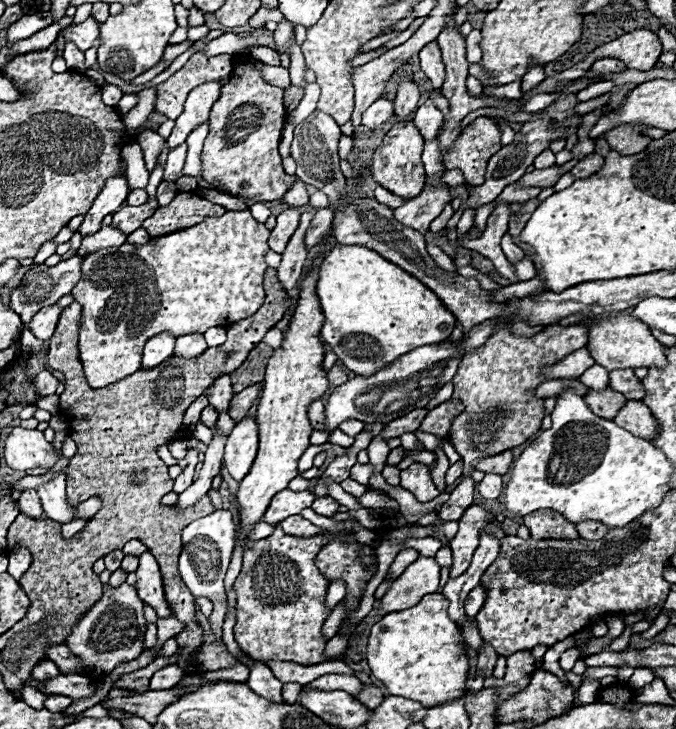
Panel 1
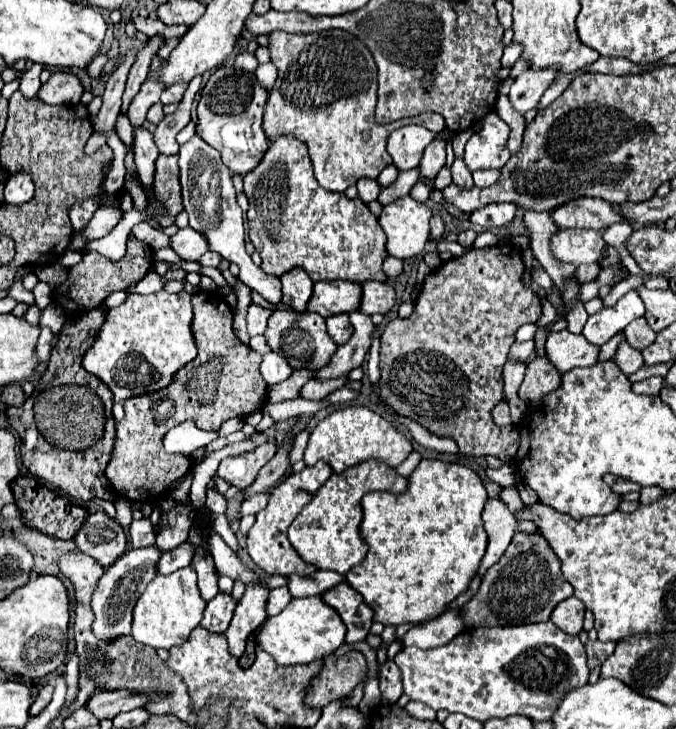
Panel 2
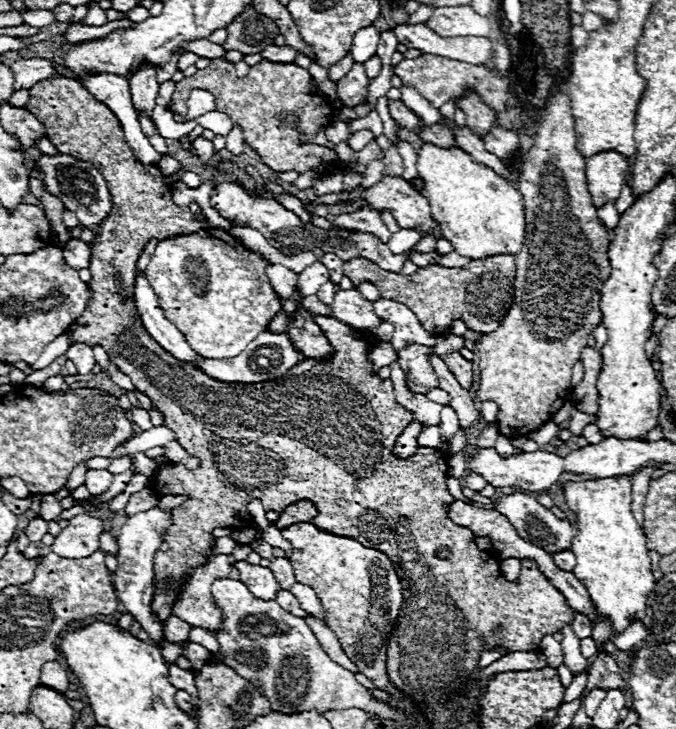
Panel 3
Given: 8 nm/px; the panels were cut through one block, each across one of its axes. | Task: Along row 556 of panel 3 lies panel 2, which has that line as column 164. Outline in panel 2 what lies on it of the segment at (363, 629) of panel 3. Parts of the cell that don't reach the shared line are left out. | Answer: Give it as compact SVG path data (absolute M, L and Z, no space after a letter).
M156 292L148 296L130 294L120 306L106 312L94 344L82 358L82 368L110 388L114 402L162 390L172 384L182 366L196 358L192 314L188 292Z

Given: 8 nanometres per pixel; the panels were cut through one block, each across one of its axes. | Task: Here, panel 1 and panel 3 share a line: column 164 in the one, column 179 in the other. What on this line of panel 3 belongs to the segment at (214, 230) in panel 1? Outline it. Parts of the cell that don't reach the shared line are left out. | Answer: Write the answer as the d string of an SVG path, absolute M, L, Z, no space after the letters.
M206 228L204 236L200 232L194 232L160 240L144 274L160 300L164 316L184 334L190 348L200 356L222 360L242 352L242 348L246 348L246 344L254 340L258 332L266 330L268 322L282 310L280 300L276 298L276 292L264 274L266 264L266 258L244 248L228 232Z

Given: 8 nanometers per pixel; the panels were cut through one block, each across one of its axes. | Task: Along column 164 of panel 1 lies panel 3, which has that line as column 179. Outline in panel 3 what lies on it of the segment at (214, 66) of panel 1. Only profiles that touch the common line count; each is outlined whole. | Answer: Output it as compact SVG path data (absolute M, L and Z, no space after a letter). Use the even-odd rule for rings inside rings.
M214 58L208 68L198 70L190 78L182 78L176 82L172 102L168 108L174 114L180 114L186 118L186 100L190 96L190 90L208 90L216 96L218 112L224 112L232 118L234 124L240 124L244 130L244 140L258 152L260 160L270 166L274 172L308 172L322 160L332 160L332 164L338 164L336 152L328 150L324 146L314 144L314 136L318 134L320 126L328 126L334 120L334 108L324 98L308 92L310 74L296 66L296 64L274 64L268 60L258 62L256 66L250 66L250 72L240 78L234 72L232 62L224 62L222 58ZM300 134L308 136L310 142L300 142Z

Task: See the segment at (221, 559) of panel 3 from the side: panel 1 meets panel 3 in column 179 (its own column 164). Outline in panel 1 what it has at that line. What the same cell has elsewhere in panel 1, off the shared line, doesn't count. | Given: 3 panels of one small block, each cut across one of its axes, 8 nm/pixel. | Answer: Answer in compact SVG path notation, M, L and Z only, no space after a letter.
M144 552L140 556L140 566L136 570L138 582L136 582L136 590L138 596L150 604L160 618L168 618L172 616L164 598L164 590L162 590L162 576L160 576L160 568L158 562L154 560L154 556L150 552Z

